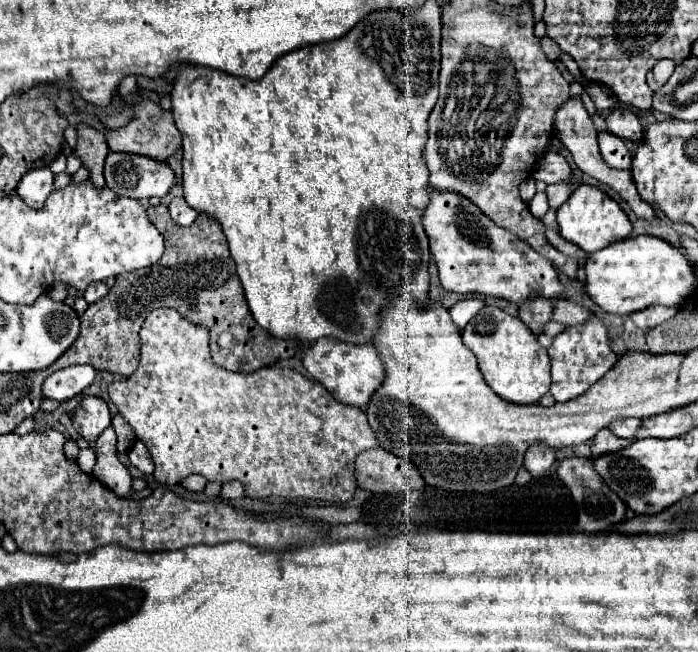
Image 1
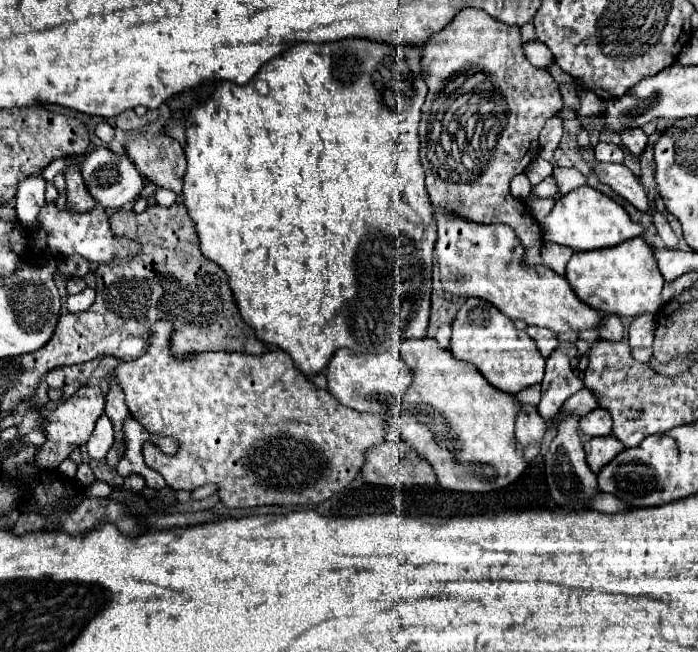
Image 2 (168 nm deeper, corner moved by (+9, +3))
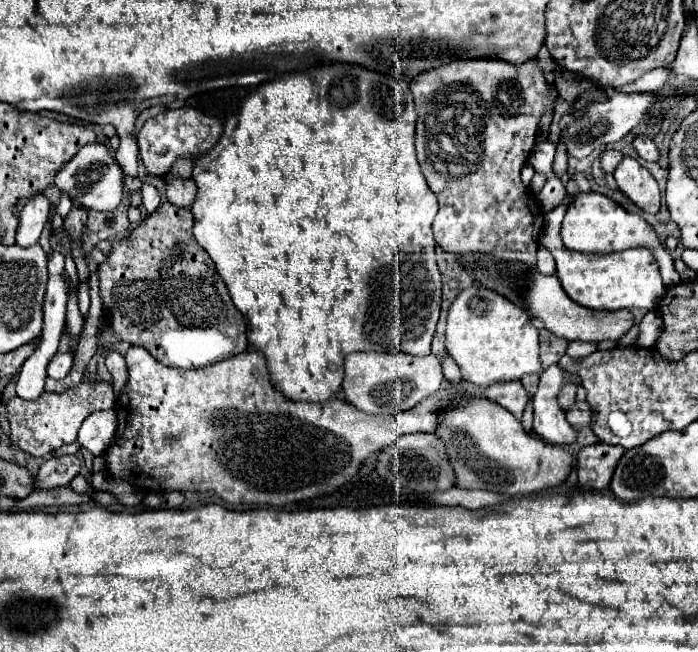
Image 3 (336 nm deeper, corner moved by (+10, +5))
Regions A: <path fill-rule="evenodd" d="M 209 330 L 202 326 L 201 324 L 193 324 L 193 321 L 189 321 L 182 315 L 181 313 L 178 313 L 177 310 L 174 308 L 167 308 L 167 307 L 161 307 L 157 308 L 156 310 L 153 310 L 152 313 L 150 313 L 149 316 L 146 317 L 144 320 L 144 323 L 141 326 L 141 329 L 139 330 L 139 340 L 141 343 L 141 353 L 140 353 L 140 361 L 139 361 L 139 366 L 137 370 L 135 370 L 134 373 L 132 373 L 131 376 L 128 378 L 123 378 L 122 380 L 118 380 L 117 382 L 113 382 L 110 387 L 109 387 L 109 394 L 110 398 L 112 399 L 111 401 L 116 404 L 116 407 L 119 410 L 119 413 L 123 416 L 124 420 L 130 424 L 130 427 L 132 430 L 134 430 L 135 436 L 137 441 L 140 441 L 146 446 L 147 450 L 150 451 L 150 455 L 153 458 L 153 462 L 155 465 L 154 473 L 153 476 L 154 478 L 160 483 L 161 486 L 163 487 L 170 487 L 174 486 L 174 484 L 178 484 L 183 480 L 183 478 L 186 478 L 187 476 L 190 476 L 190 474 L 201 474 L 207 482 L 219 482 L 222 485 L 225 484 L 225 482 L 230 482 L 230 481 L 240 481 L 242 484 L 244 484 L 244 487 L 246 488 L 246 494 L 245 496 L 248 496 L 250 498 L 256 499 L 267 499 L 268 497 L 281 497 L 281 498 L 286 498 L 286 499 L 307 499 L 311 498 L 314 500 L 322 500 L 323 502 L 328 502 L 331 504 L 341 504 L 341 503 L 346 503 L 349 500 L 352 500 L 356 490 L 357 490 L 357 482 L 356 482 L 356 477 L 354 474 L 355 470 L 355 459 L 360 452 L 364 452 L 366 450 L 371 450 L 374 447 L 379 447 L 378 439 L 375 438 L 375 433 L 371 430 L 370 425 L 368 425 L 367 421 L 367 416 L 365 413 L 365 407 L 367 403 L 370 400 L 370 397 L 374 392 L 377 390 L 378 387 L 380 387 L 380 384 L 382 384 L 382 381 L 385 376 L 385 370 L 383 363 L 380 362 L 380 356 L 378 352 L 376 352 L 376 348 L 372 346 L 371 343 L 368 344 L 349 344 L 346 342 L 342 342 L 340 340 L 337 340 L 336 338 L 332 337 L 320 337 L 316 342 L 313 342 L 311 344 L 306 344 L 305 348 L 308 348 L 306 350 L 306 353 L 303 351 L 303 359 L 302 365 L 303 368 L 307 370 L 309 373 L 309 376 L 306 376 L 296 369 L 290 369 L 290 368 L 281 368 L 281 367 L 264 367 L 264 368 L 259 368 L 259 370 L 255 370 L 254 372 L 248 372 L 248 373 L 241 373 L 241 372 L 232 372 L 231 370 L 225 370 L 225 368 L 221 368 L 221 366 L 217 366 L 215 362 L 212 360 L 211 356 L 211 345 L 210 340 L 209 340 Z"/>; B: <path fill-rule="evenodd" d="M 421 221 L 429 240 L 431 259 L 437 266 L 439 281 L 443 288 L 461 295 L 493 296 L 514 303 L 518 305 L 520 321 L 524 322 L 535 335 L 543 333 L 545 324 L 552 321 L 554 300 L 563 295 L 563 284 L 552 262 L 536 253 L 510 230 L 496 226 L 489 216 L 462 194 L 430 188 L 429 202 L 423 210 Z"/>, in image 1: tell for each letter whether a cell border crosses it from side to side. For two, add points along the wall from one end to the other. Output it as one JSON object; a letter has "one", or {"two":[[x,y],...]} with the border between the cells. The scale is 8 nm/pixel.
{"A":{"two":[[308,376],[316,379],[339,401],[349,405],[357,405],[364,409]]},"B":{"two":[[553,300],[545,296],[530,296],[518,305]]}}

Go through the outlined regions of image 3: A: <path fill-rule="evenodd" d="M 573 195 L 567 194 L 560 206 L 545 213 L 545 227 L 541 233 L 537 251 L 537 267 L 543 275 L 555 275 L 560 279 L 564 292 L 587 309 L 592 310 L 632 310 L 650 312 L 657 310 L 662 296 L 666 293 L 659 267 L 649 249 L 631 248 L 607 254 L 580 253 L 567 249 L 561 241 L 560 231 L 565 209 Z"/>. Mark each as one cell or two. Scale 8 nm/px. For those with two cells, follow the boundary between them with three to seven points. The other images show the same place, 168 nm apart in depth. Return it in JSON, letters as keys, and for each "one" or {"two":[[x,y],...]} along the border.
{"A":{"two":[[540,245],[543,245],[552,255],[555,273]]}}

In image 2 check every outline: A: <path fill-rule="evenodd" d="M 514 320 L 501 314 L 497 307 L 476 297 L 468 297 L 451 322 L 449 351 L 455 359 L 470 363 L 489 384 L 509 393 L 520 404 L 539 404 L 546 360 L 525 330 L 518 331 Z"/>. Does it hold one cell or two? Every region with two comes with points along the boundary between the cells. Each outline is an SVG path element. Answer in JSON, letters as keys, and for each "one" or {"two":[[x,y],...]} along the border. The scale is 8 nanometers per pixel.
{"A":{"two":[[541,384],[535,383],[525,386],[514,396]]}}

